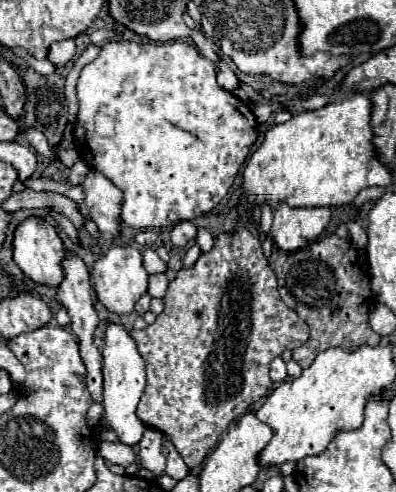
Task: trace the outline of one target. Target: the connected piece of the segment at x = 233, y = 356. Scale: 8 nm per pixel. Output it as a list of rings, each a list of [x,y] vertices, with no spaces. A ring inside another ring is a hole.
[[[246,229],[232,235],[220,235],[214,249],[200,255],[192,269],[180,269],[176,279],[168,283],[164,305],[166,307],[154,325],[148,325],[142,331],[130,331],[130,337],[146,361],[148,377],[138,405],[138,417],[148,427],[164,431],[186,467],[196,469],[218,443],[218,437],[228,429],[230,421],[268,395],[272,385],[268,367],[272,359],[280,357],[286,349],[296,349],[306,343],[310,333],[308,325],[282,303],[276,289],[276,275],[262,253],[260,239]]]

